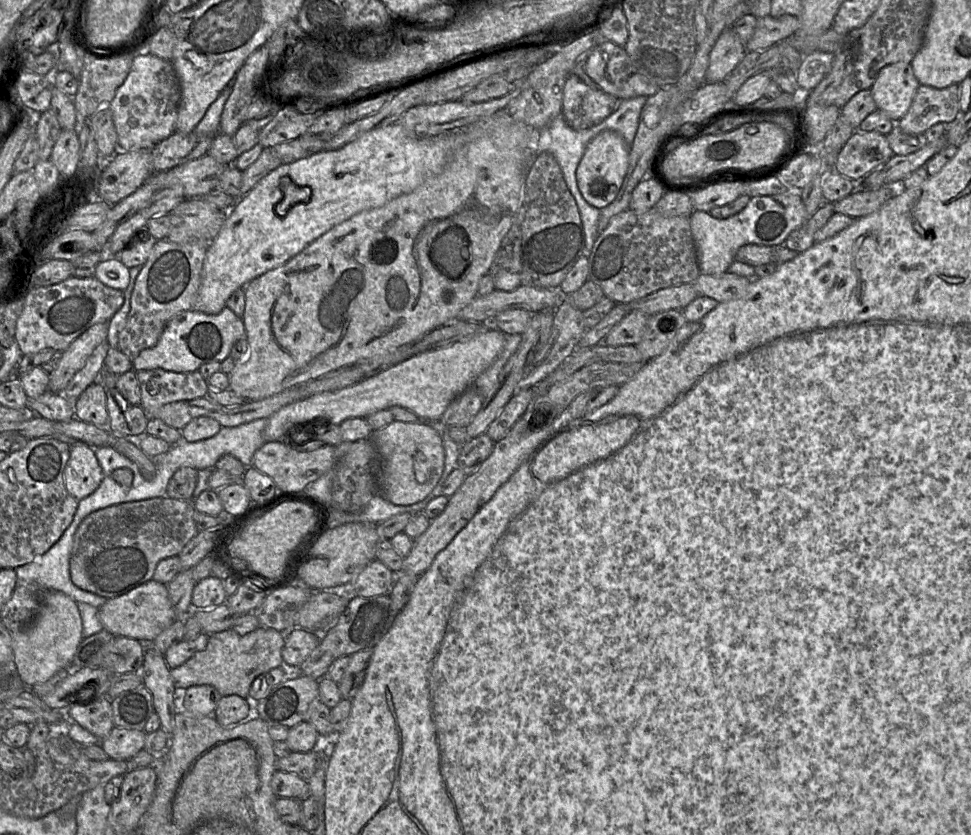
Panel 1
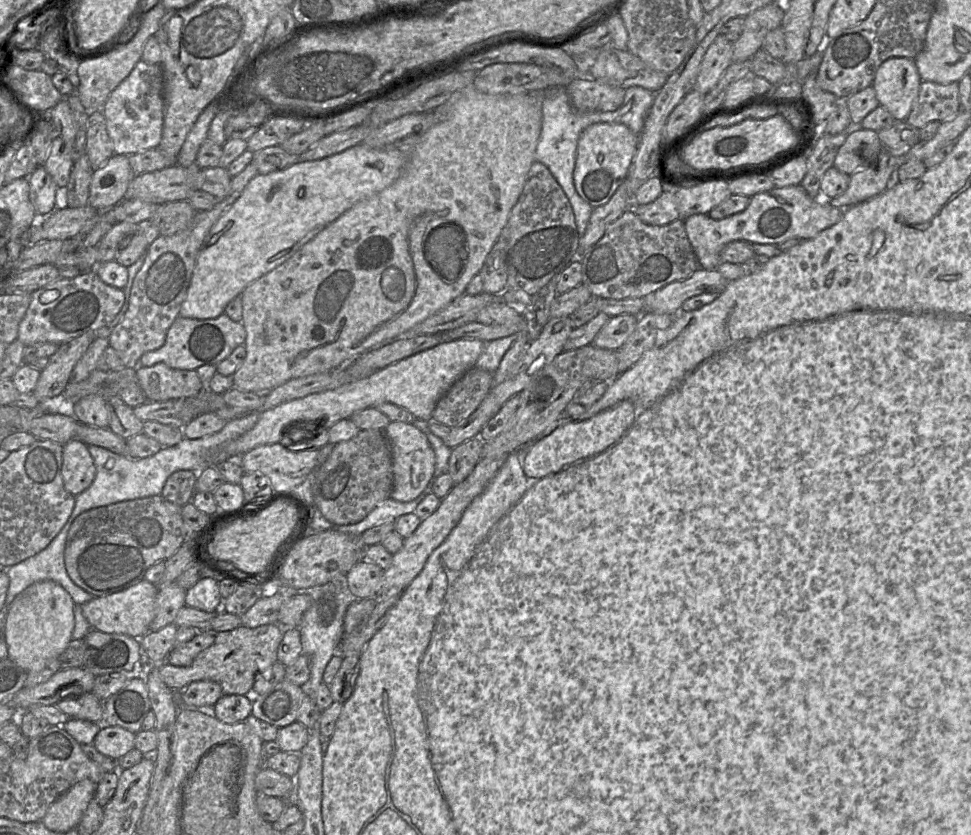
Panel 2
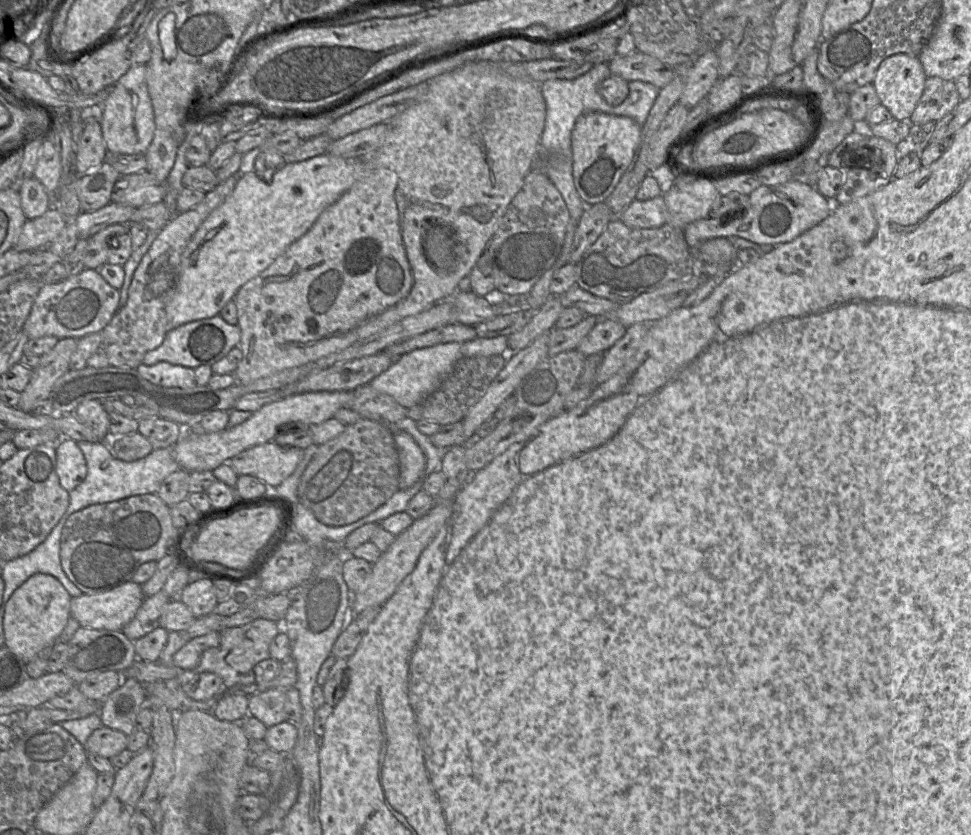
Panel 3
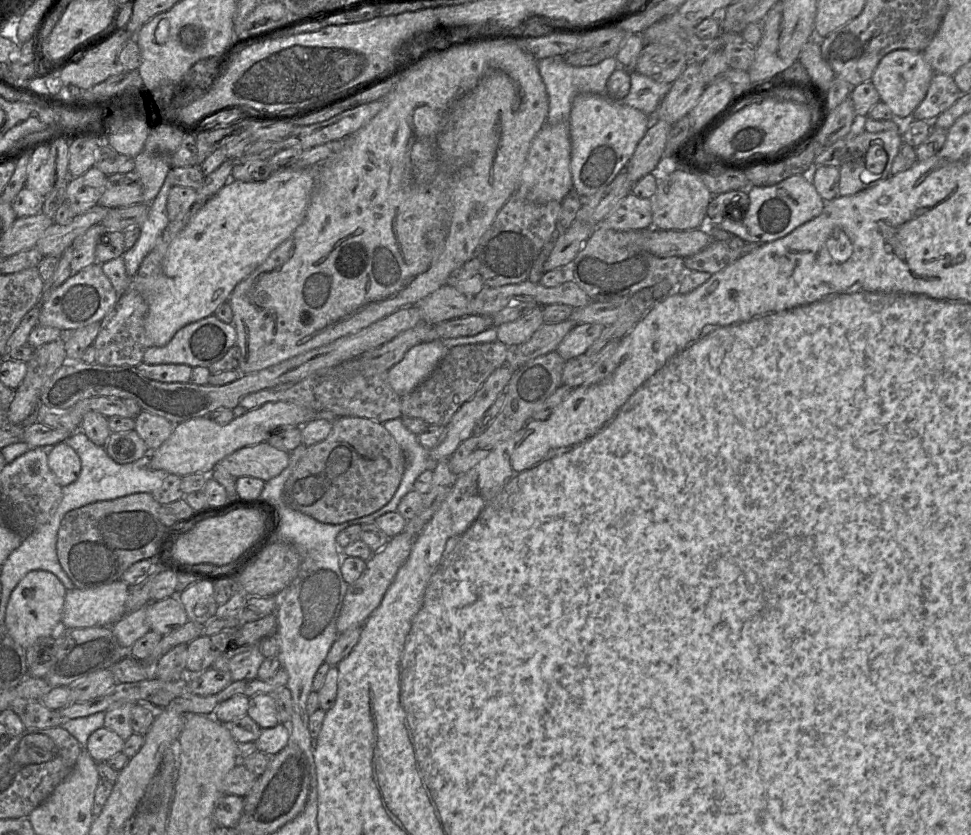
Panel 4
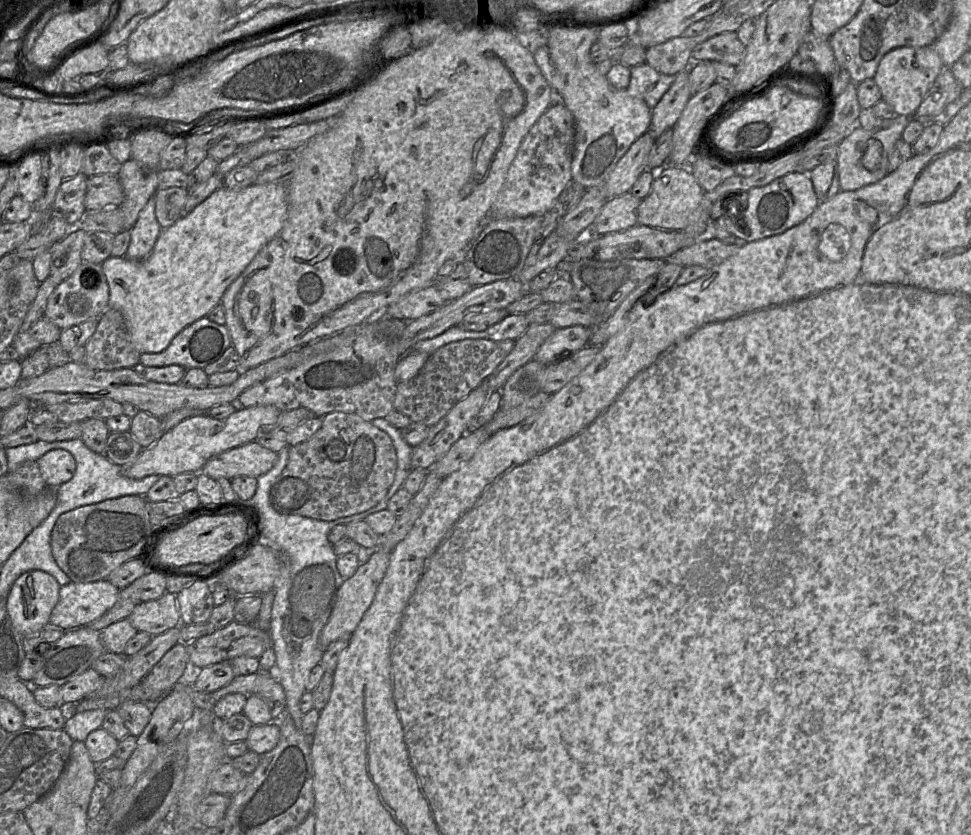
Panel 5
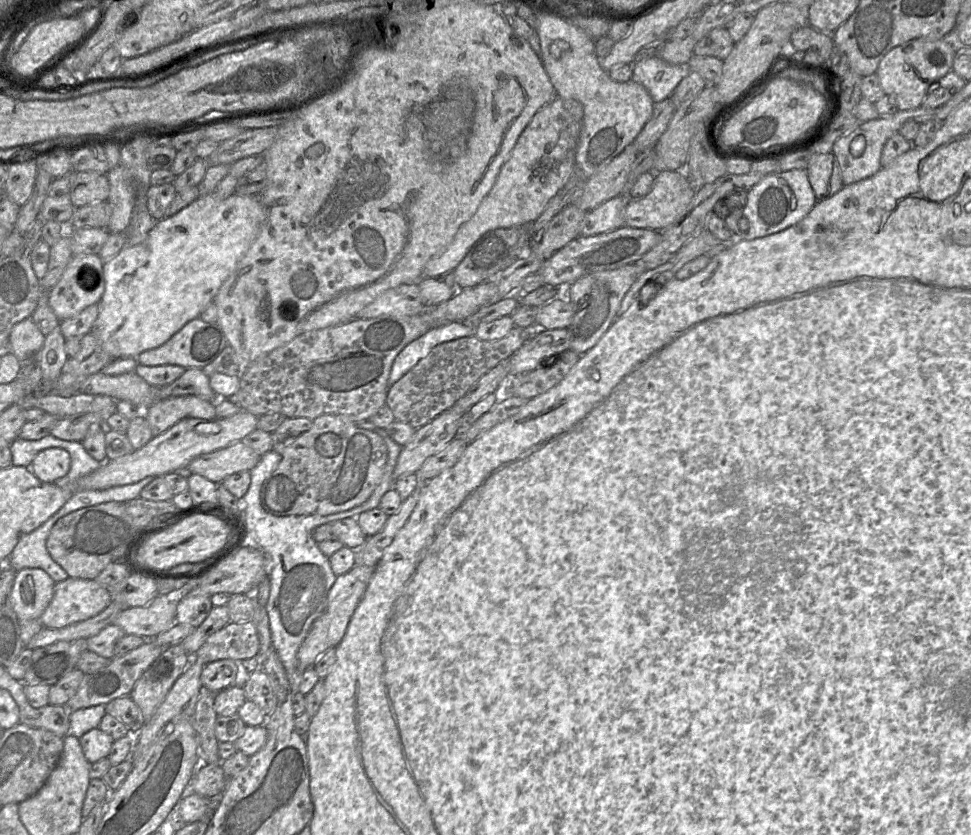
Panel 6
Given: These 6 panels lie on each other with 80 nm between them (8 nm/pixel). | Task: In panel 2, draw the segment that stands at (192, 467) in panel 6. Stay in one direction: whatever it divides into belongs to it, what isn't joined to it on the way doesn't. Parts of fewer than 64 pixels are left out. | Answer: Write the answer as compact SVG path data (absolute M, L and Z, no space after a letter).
M281 443L265 444L245 452L237 460L244 473L261 473L268 477L273 491L292 491L319 465L319 450L293 451Z

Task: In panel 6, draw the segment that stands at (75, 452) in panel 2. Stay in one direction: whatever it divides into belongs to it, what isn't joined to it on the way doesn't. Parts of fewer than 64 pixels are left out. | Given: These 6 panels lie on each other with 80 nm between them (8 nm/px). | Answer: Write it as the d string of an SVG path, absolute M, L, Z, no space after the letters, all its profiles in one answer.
M51 447L38 453L31 464L31 470L40 481L53 483L67 475L70 466L70 454L62 448Z

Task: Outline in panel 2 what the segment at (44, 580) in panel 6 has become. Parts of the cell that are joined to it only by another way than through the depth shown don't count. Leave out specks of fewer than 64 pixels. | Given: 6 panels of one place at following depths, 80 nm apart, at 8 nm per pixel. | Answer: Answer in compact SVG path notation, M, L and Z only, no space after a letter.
M51 580L36 582L19 593L10 604L6 618L8 658L26 673L39 672L57 660L72 640L74 606L70 594Z

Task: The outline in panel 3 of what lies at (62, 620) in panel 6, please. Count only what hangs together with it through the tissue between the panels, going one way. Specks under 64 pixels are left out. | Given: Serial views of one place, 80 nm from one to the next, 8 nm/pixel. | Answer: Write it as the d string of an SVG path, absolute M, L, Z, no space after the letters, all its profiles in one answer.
M130 581L103 593L93 595L82 594L79 597L72 597L70 615L78 621L80 627L96 630L106 629L122 631L122 629L135 617L136 612L145 598L142 586Z

